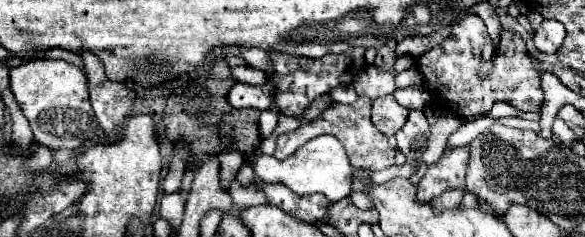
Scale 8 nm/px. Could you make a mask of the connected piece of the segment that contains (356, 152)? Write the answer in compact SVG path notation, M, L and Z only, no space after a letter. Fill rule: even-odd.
M358 97L356 103L352 103L352 105L342 105L342 103L330 105L318 118L302 124L298 129L294 129L290 133L280 135L276 139L276 153L274 153L274 157L286 159L298 147L302 147L308 139L330 134L334 135L344 145L344 149L348 151L348 159L350 159L352 167L356 167L356 169L376 171L376 169L386 169L386 167L394 165L394 149L390 147L388 137L382 135L382 133L378 133L376 125L372 125L370 105L372 105L372 101L368 97ZM350 113L352 113L352 119L350 119Z

